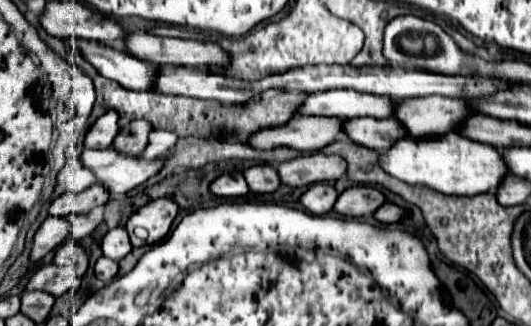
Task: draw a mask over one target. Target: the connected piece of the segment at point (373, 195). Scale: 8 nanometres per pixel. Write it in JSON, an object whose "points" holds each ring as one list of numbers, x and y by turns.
{"points":[[360,185,360,187,350,187,340,195,334,205,334,211,344,217,362,217,362,215,372,215,382,203,384,195,378,189]]}

